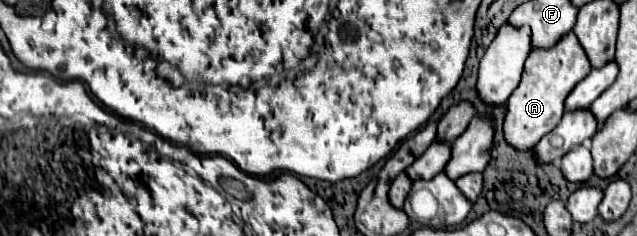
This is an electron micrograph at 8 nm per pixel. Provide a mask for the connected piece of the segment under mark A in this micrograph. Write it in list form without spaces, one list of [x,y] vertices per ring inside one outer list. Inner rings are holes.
[[[566,34],[556,46],[548,50],[532,50],[526,58],[522,80],[506,104],[504,116],[504,140],[518,152],[526,152],[540,142],[550,130],[554,130],[564,114],[564,100],[572,88],[590,72],[588,58],[574,36]]]

